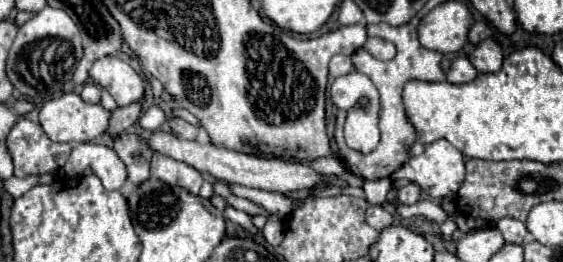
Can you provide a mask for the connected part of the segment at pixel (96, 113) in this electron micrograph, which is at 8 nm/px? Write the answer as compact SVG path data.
M64 93L62 97L56 97L56 99L50 99L44 103L44 107L40 109L38 121L52 141L76 145L76 143L84 143L84 141L94 141L100 135L104 135L110 125L110 115L112 113L108 109L104 109L100 103L96 103L96 105L84 103L78 93Z

